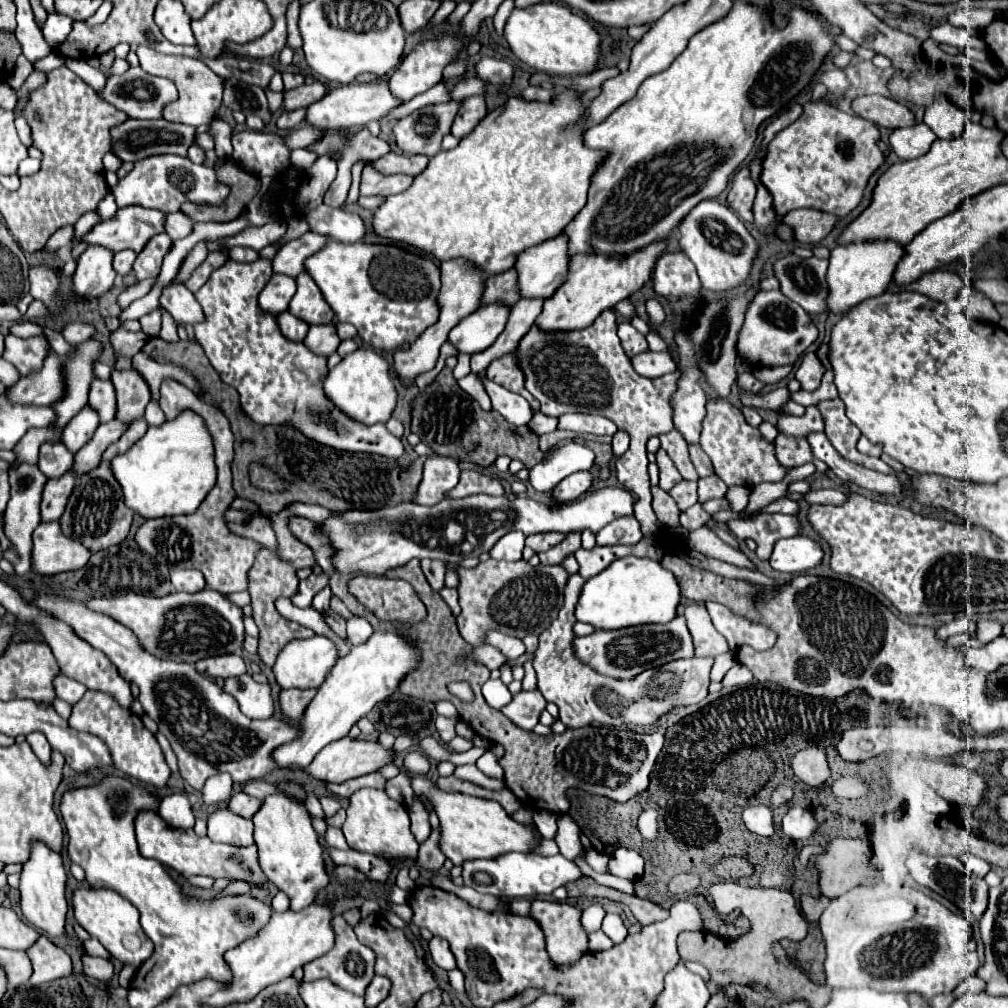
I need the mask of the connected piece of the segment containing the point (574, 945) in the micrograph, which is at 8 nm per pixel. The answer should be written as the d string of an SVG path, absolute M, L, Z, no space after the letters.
M548 900L532 902L532 918L544 930L546 952L556 966L576 964L588 952L588 936L580 926L580 912L568 904Z

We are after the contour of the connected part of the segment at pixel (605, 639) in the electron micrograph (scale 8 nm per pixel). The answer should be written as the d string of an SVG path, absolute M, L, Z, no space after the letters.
M676 616L668 624L646 624L638 628L620 628L614 632L594 632L590 636L574 640L576 656L590 664L600 674L612 676L612 678L634 678L636 674L652 668L662 666L666 662L678 660L678 658L692 658L694 656L694 644L690 640L690 632L686 628L686 618Z

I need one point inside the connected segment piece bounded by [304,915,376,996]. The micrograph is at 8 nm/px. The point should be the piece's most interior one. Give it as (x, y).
(350, 965)

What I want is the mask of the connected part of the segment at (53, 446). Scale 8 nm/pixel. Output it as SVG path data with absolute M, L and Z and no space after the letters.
M62 440L46 442L40 448L38 466L48 478L58 478L64 472L68 472L74 464L74 454L62 444Z

